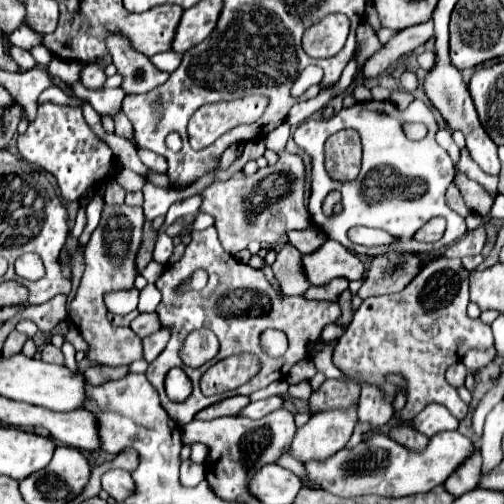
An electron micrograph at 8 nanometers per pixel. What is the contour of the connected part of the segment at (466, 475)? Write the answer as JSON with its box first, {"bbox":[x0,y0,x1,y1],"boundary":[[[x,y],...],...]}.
{"bbox":[444,449,482,497],"boundary":[[[476,449],[474,455],[470,455],[470,459],[466,459],[466,463],[462,463],[462,467],[458,467],[458,471],[450,475],[450,479],[446,479],[444,487],[454,497],[460,497],[466,491],[476,489],[480,481],[480,469],[482,469],[482,455],[480,455],[480,449]]]}

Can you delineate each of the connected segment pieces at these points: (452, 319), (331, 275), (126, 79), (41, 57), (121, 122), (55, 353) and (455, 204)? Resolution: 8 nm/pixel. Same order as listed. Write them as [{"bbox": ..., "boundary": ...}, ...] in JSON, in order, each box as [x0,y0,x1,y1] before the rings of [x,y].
[{"bbox":[334,257,494,421],"boundary":[[[444,257],[432,259],[424,265],[424,269],[414,277],[414,281],[404,291],[382,295],[382,297],[370,297],[362,301],[362,305],[358,307],[354,315],[354,321],[350,323],[346,333],[340,337],[334,349],[334,365],[358,381],[380,385],[386,391],[388,399],[394,399],[398,389],[390,385],[384,377],[388,373],[400,373],[408,379],[408,411],[412,415],[418,415],[430,403],[440,403],[456,419],[462,421],[468,413],[468,407],[460,399],[458,391],[446,381],[444,373],[450,365],[460,361],[460,353],[466,353],[470,349],[486,351],[494,345],[490,325],[482,323],[480,319],[468,317],[466,313],[468,301],[470,301],[468,299],[468,271],[462,267],[460,259],[444,259]]]},{"bbox":[302,239,364,285],"boundary":[[[328,239],[318,251],[302,255],[302,267],[310,285],[326,285],[336,277],[354,281],[362,279],[364,273],[358,257],[332,239]]]},{"bbox":[108,35,170,95],"boundary":[[[112,35],[108,41],[110,55],[114,59],[114,65],[118,73],[122,75],[122,89],[132,95],[132,93],[148,93],[154,87],[162,85],[170,75],[165,71],[156,69],[146,55],[140,55],[134,51],[128,43],[126,37]]]},{"bbox":[29,45,54,65],"boundary":[[[42,45],[33,47],[29,51],[37,64],[47,65],[54,58],[54,55]]]},{"bbox":[114,113,136,145],"boundary":[[[118,113],[118,115],[114,117],[114,123],[116,123],[116,135],[122,135],[122,137],[126,137],[130,143],[136,145],[134,135],[132,135],[132,123],[128,121],[128,117],[126,117],[124,113]]]},{"bbox":[42,345,64,365],"boundary":[[[46,345],[44,349],[42,349],[42,361],[46,361],[46,363],[56,363],[56,365],[64,365],[64,355],[62,355],[62,351],[58,349],[58,347],[54,347],[54,345]]]},{"bbox":[446,185,470,217],"boundary":[[[450,185],[448,191],[446,191],[446,203],[448,203],[448,207],[454,209],[458,215],[462,215],[462,217],[468,217],[468,215],[470,215],[470,211],[466,209],[466,205],[464,205],[464,201],[462,201],[462,195],[458,193],[458,189],[456,189],[454,185]]]}]

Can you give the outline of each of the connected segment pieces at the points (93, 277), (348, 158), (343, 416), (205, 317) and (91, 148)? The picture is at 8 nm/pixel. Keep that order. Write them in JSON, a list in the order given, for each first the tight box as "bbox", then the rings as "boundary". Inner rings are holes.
[{"bbox":[70,205,144,367],"boundary":[[[104,205],[100,225],[96,227],[90,243],[86,245],[86,271],[82,275],[78,293],[70,305],[70,319],[80,329],[86,343],[90,345],[88,351],[90,361],[110,367],[120,367],[120,365],[130,365],[136,359],[142,359],[142,341],[138,339],[138,335],[134,335],[130,327],[112,325],[106,317],[108,309],[104,303],[104,293],[116,289],[128,289],[134,285],[136,279],[134,259],[142,241],[142,225],[144,225],[142,207]]]},{"bbox":[324,129,360,181],"boundary":[[[352,129],[334,133],[324,145],[326,171],[334,181],[354,181],[360,173],[360,135]]]},{"bbox":[292,407,356,463],"boundary":[[[356,407],[314,413],[310,415],[310,421],[296,431],[292,455],[302,463],[310,459],[326,459],[348,443],[356,423]]]},{"bbox":[146,227,340,425],"boundary":[[[208,227],[204,231],[192,233],[192,243],[186,247],[184,257],[178,263],[168,265],[164,269],[164,273],[160,275],[160,279],[156,281],[156,287],[162,293],[162,301],[160,301],[156,313],[160,317],[162,327],[170,327],[170,341],[168,341],[166,349],[148,365],[146,375],[148,375],[150,383],[156,387],[156,391],[160,393],[162,407],[180,425],[190,423],[198,411],[202,411],[204,407],[208,407],[212,403],[234,395],[250,396],[250,393],[254,393],[254,391],[258,391],[262,387],[268,387],[270,383],[274,383],[278,379],[286,379],[290,367],[308,355],[306,347],[310,347],[312,343],[316,343],[320,339],[322,329],[328,323],[334,323],[340,317],[338,303],[308,301],[304,297],[284,297],[284,299],[280,299],[278,293],[266,281],[264,273],[260,269],[252,269],[250,265],[244,265],[244,263],[236,261],[230,253],[226,253],[222,249],[222,245],[220,245],[220,241],[218,241],[216,235],[218,233],[216,233],[214,227]],[[196,269],[206,269],[208,271],[208,275],[210,275],[208,285],[202,291],[190,291],[190,293],[178,295],[176,287],[180,285],[180,281],[184,281],[186,277],[190,277]],[[200,327],[208,327],[208,329],[212,329],[216,333],[216,337],[220,339],[220,349],[212,361],[208,361],[206,365],[202,365],[198,369],[192,369],[192,367],[186,367],[180,361],[178,351],[180,351],[186,335],[190,331],[194,331],[194,329],[200,329]],[[268,327],[276,327],[276,329],[280,329],[280,331],[284,331],[288,335],[288,351],[282,357],[278,357],[278,359],[264,357],[264,351],[260,351],[260,335]],[[234,353],[254,353],[262,361],[260,373],[254,379],[250,379],[248,383],[244,383],[238,389],[234,389],[234,391],[206,397],[202,395],[200,385],[198,385],[202,373],[208,367],[214,365],[214,363],[225,359],[228,355],[234,355]],[[170,367],[182,367],[184,373],[192,381],[192,389],[194,391],[182,403],[170,401],[166,397],[166,393],[164,393],[164,377],[170,371]]]},{"bbox":[18,103,112,201],"boundary":[[[42,103],[38,105],[36,119],[28,125],[26,133],[18,135],[18,151],[28,163],[56,177],[66,201],[76,201],[88,187],[96,187],[98,183],[106,181],[112,169],[110,147],[104,145],[104,141],[96,141],[96,145],[92,135],[94,133],[90,133],[90,125],[86,123],[82,109]]]}]

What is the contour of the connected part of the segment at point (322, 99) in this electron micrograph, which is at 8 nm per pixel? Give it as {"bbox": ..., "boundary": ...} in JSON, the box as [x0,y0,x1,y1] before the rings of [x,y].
{"bbox":[288,59,356,127],"boundary":[[[352,59],[352,61],[346,65],[346,71],[342,73],[342,77],[340,77],[334,85],[322,87],[316,97],[312,97],[312,99],[308,99],[308,101],[296,103],[296,105],[292,107],[292,111],[288,113],[288,123],[290,123],[292,127],[296,127],[296,125],[300,125],[304,119],[310,119],[316,111],[324,109],[330,99],[342,95],[342,93],[350,87],[350,83],[354,81],[354,75],[356,75],[356,61]]]}

